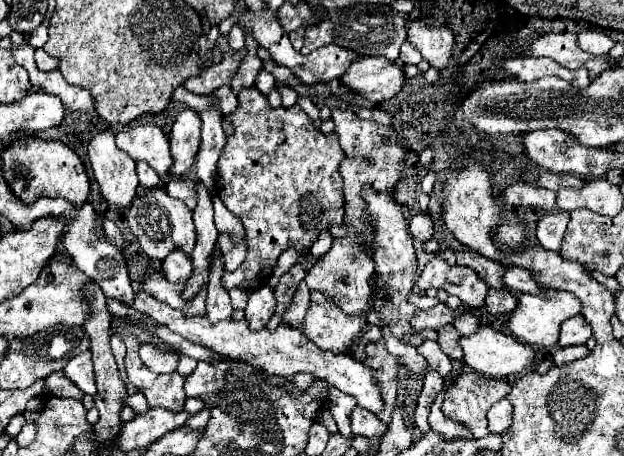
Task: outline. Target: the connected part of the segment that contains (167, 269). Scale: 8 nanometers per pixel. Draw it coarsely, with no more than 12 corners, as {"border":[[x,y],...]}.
{"border":[[175,248],[163,260],[171,282],[185,282],[193,274],[191,256]]}

